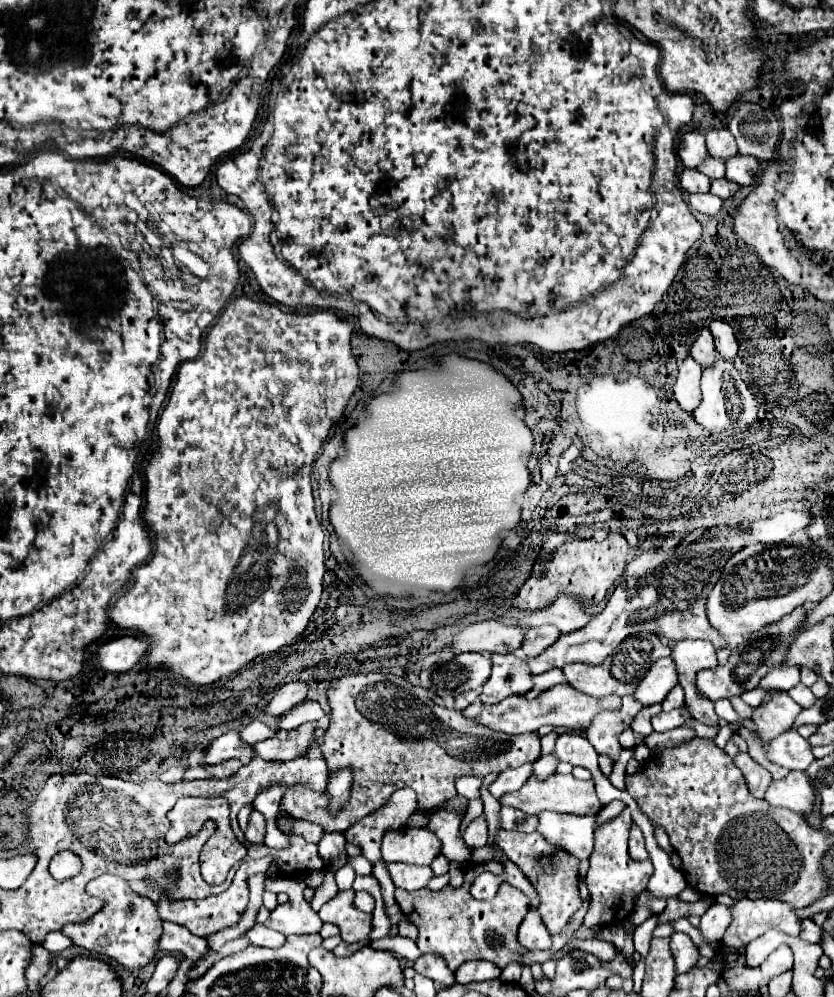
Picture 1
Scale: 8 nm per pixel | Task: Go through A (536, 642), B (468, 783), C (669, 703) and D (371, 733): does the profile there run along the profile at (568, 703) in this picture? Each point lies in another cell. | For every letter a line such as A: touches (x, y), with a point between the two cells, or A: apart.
A: apart
B: apart
C: apart
D: touches (501, 731)

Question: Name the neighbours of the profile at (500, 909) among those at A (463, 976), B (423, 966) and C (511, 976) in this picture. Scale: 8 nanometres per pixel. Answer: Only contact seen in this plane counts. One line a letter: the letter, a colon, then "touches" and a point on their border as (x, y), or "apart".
A: touches (481, 959)
B: touches (440, 959)
C: touches (510, 962)

